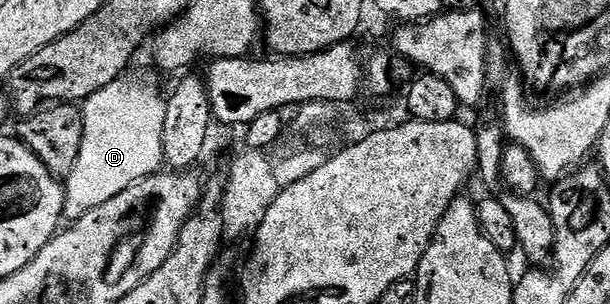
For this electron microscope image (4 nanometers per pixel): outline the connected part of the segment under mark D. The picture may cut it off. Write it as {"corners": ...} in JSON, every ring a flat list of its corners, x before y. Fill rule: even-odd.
{"corners":[[123,76,108,87,96,91,81,106,84,119,84,143,80,143,80,159,65,178,66,217,79,221,92,207,108,203,112,195,120,195,124,187,132,187,140,179,163,168,162,136,166,97,158,94,158,85,146,77]]}

